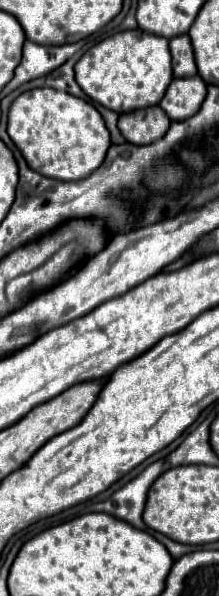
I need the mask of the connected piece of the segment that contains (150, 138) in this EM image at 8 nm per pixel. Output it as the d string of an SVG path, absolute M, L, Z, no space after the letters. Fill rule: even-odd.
M149 106L143 110L127 112L119 116L119 130L131 144L151 144L165 136L171 120L161 106Z

